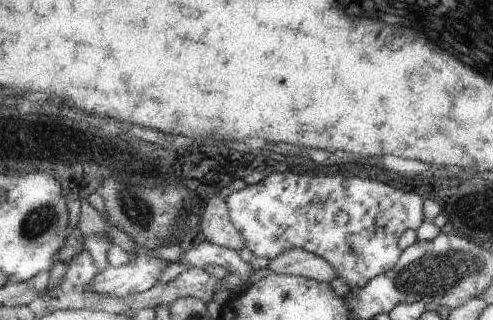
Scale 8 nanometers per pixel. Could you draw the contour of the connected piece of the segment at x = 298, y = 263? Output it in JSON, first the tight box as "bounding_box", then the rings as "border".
{"bounding_box":[267,248,339,283],"border":[[[289,248],[279,258],[269,260],[267,267],[271,268],[273,273],[305,277],[323,283],[339,278],[337,270],[327,260],[301,248]]]}

